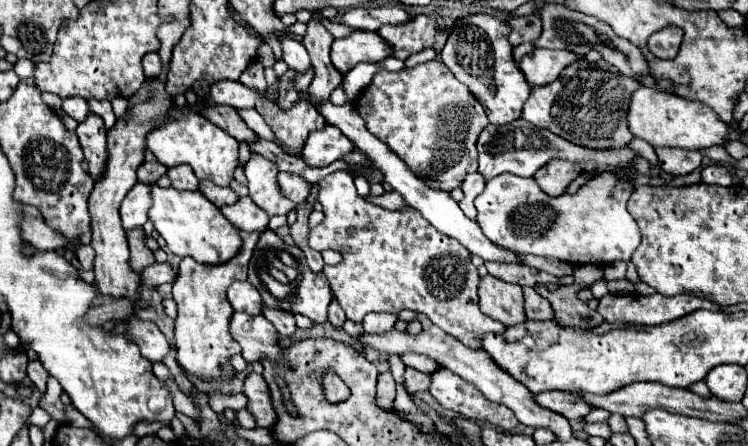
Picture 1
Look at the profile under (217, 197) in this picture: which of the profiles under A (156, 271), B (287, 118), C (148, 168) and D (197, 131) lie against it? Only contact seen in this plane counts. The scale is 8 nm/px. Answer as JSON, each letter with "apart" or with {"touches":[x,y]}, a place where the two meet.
{"A":"apart","B":"apart","C":"apart","D":{"touches":[214,183]}}

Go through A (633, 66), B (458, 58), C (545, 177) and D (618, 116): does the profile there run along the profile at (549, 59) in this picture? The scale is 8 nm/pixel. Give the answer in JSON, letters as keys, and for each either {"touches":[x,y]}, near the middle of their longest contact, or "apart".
{"A":{"touches":[559,49]},"B":{"touches":[523,75]},"C":"apart","D":{"touches":[546,83]}}

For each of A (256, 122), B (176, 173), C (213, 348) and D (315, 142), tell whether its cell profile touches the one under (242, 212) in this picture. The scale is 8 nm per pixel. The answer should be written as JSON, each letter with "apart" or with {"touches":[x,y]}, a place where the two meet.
{"A":"apart","B":"apart","C":{"touches":[251,232]},"D":"apart"}

